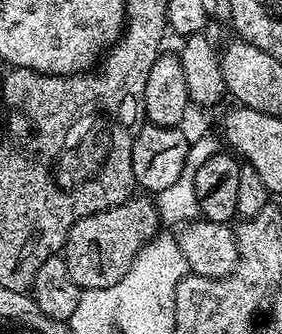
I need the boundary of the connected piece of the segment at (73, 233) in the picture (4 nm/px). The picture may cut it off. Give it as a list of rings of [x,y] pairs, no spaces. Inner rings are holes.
[[[150,197],[138,198],[126,199],[120,205],[100,213],[92,213],[76,221],[76,225],[72,225],[66,238],[64,258],[68,265],[68,273],[72,281],[76,281],[78,288],[91,291],[116,285],[120,277],[128,273],[136,253],[140,253],[142,246],[159,234],[160,208],[157,202]]]

